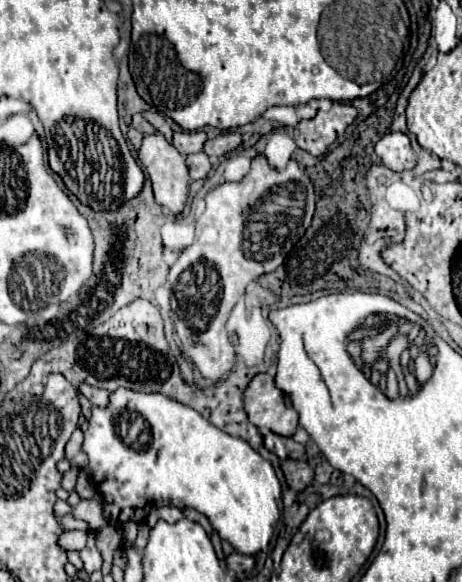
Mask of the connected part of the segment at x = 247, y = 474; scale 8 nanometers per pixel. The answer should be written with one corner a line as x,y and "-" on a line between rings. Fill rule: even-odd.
120,387
110,395
110,405
106,409
92,407
92,417
88,421
88,429
84,431
82,449
90,459
90,469
94,473
92,479
104,497
104,519
110,525
122,525
130,519
142,523
152,509
174,505
178,509
194,507
196,511
204,513
218,535
242,555
260,553
268,547
274,535
274,527
280,519
280,481
270,461
262,459
242,439
224,435
224,431
212,427
212,423
208,423
200,413
182,403
176,403
164,395
136,393
-
128,413
138,413
150,425
152,443
148,443
148,447
142,451
134,451
120,437
120,425
124,425
122,417

